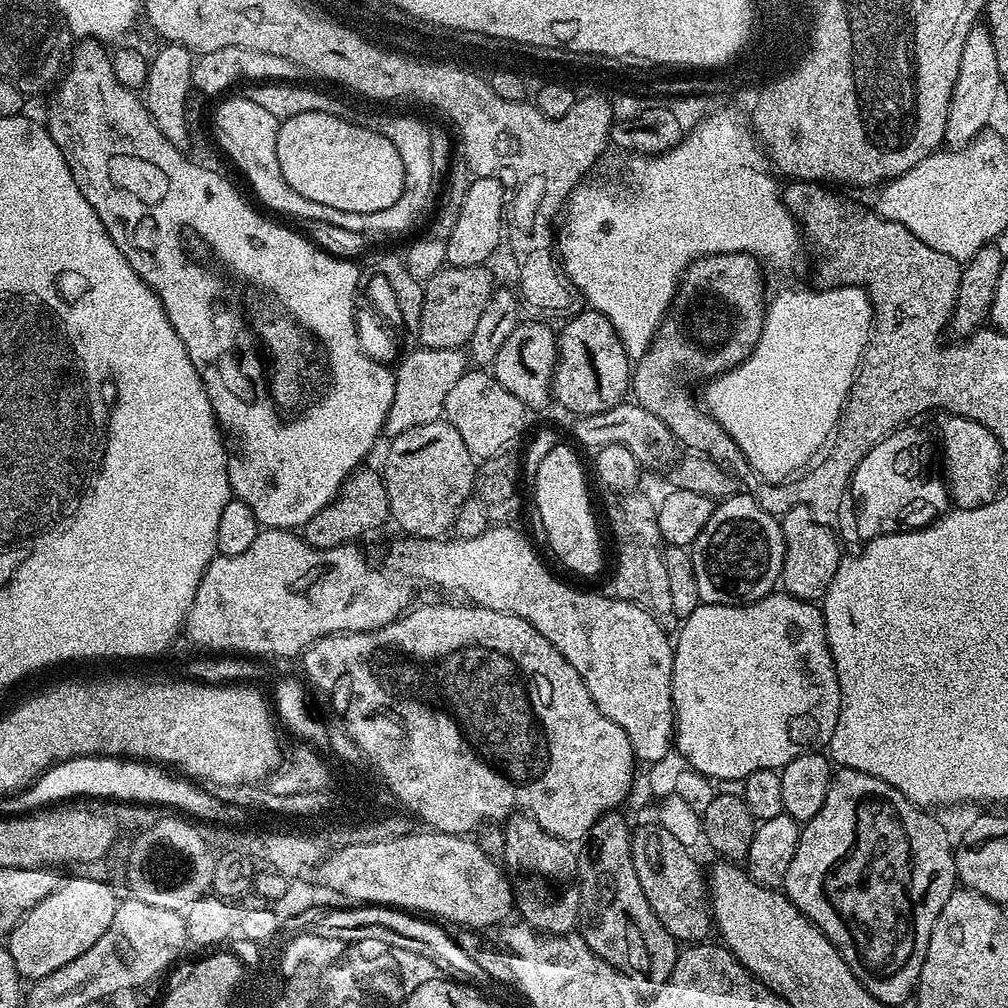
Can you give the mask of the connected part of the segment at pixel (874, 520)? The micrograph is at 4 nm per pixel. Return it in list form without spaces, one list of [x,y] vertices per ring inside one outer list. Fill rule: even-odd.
[[[901,426],[878,442],[858,462],[852,475],[850,500],[856,503],[856,532],[867,542],[886,532],[906,532],[924,528],[936,508],[950,506],[947,487],[938,488],[934,482],[914,480],[914,462],[924,456],[924,446],[934,446],[930,436],[916,426]],[[922,484],[932,486],[928,492]]]

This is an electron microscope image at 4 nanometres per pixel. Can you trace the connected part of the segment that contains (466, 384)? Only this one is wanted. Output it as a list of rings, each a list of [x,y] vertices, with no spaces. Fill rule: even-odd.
[[[466,370],[450,386],[444,399],[443,419],[462,434],[462,442],[472,452],[473,457],[485,458],[498,455],[509,447],[508,443],[524,428],[526,407],[523,402],[510,394],[488,370]]]

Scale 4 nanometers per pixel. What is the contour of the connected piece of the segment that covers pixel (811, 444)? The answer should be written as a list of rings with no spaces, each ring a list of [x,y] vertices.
[[[784,284],[773,292],[771,289],[764,309],[764,325],[755,350],[735,368],[711,377],[703,385],[703,407],[741,448],[748,459],[749,469],[753,473],[757,472],[761,481],[787,481],[788,468],[803,469],[809,463],[807,460],[820,447],[823,449],[829,443],[840,423],[848,391],[856,381],[864,349],[868,347],[874,331],[872,301],[864,289],[832,286],[827,290],[829,292],[815,292],[800,284]]]

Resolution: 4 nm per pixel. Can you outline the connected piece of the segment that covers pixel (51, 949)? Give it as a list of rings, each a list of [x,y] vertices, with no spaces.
[[[76,876],[73,880],[65,879],[58,890],[50,896],[38,902],[38,906],[26,913],[14,926],[14,930],[6,937],[6,947],[10,958],[14,958],[14,966],[20,971],[21,977],[35,982],[44,976],[54,974],[66,962],[74,962],[78,954],[86,954],[102,934],[106,934],[106,929],[110,927],[110,921],[114,919],[114,910],[118,903],[118,895],[108,884],[103,884],[100,880],[91,880],[88,876]]]

